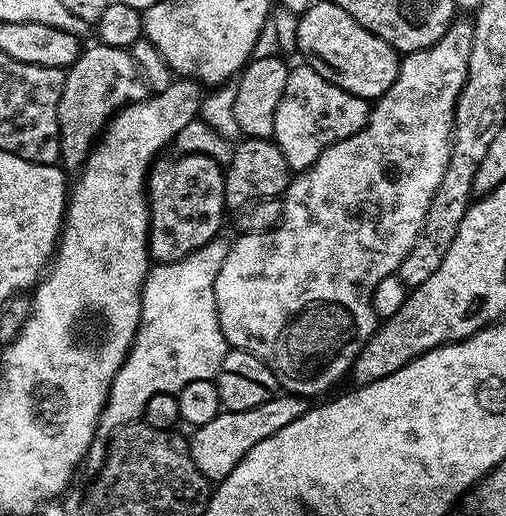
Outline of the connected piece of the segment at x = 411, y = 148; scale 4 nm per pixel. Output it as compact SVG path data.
M458 18L450 23L449 28L439 37L435 45L422 51L410 51L401 60L401 68L397 80L369 108L369 120L365 128L343 141L335 141L306 171L298 171L290 178L289 187L281 199L281 221L271 230L254 235L238 234L237 240L229 243L229 252L219 269L219 277L215 277L215 305L219 325L223 329L223 337L230 348L246 351L259 357L275 373L278 384L288 394L310 397L329 391L341 378L348 376L359 353L365 348L365 342L372 337L379 326L377 314L373 312L372 297L379 281L383 277L397 272L403 257L411 253L411 245L419 237L425 224L427 209L439 189L439 181L443 181L443 173L447 173L449 145L453 137L453 111L459 101L459 93L467 81L467 61L471 57L471 37L473 24L468 18Z

